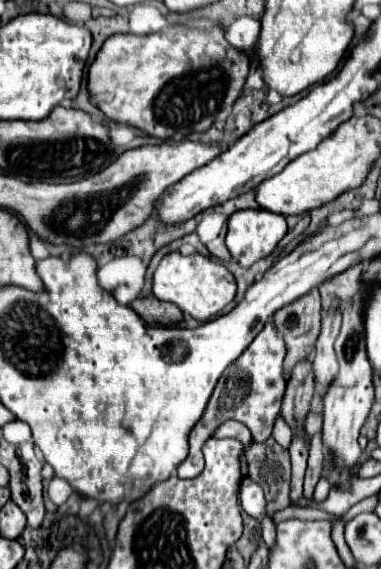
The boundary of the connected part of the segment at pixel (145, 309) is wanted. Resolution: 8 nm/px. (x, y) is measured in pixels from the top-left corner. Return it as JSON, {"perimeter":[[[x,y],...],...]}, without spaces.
{"perimeter":[[[138,297],[130,303],[130,307],[150,325],[170,325],[182,321],[182,313],[176,305],[156,297]]]}

